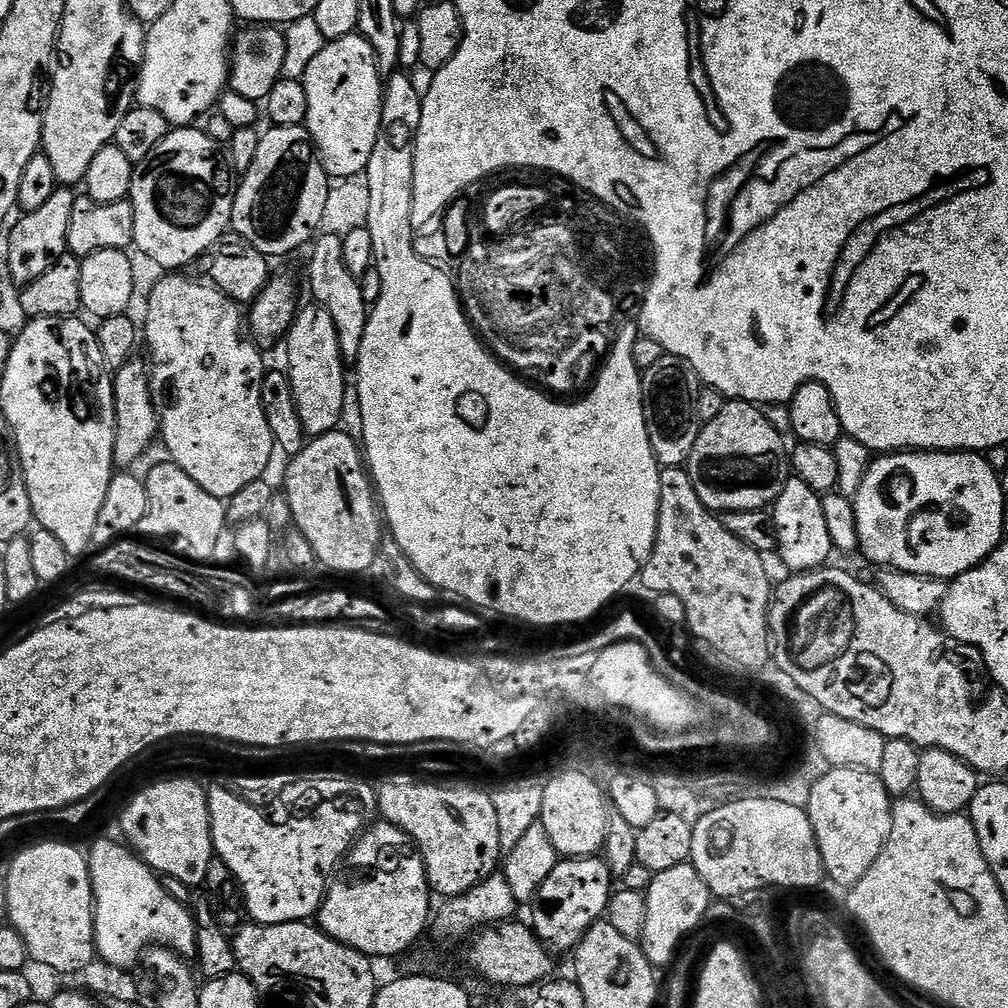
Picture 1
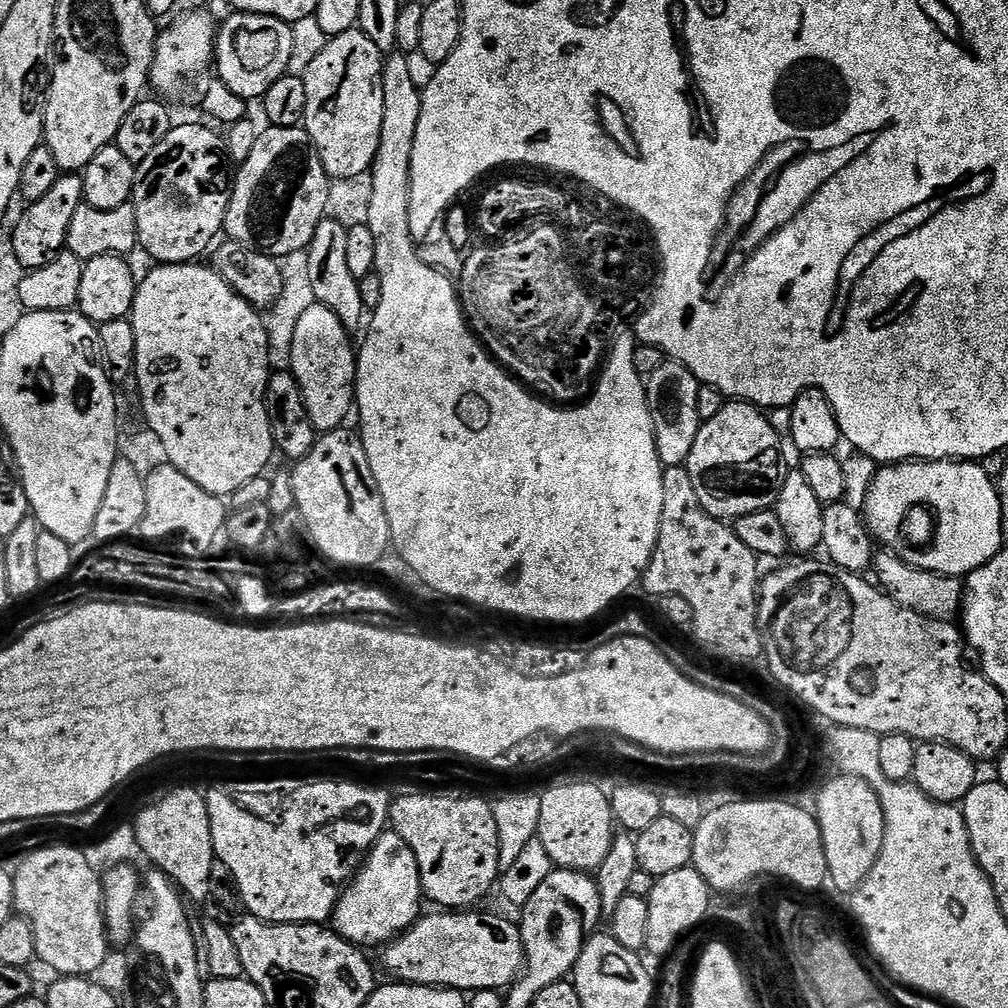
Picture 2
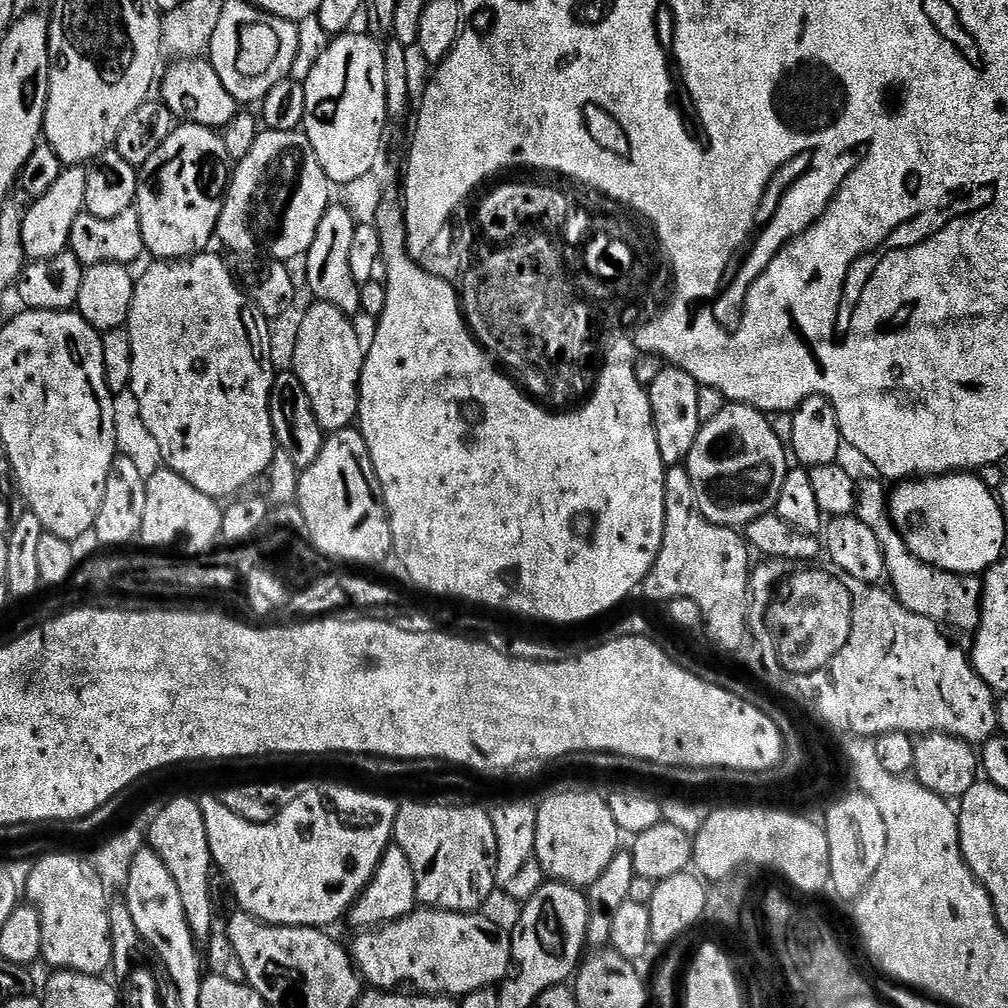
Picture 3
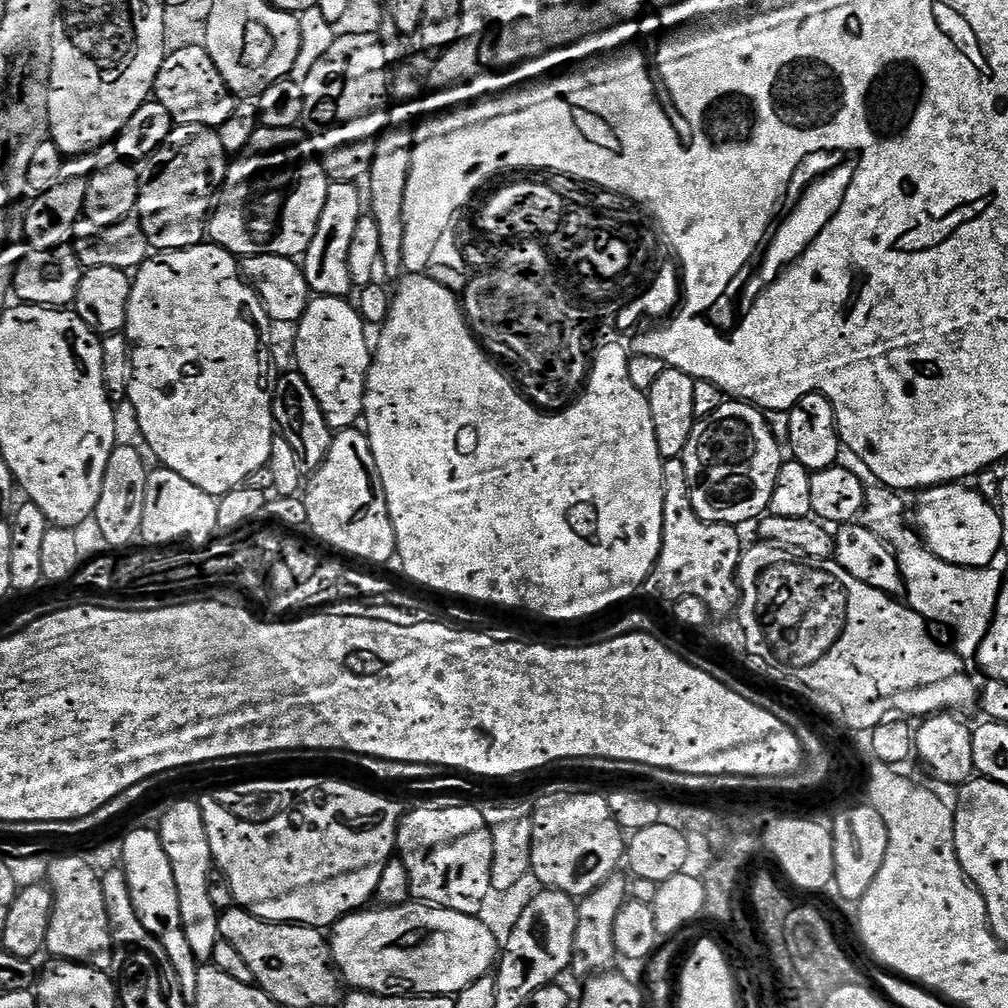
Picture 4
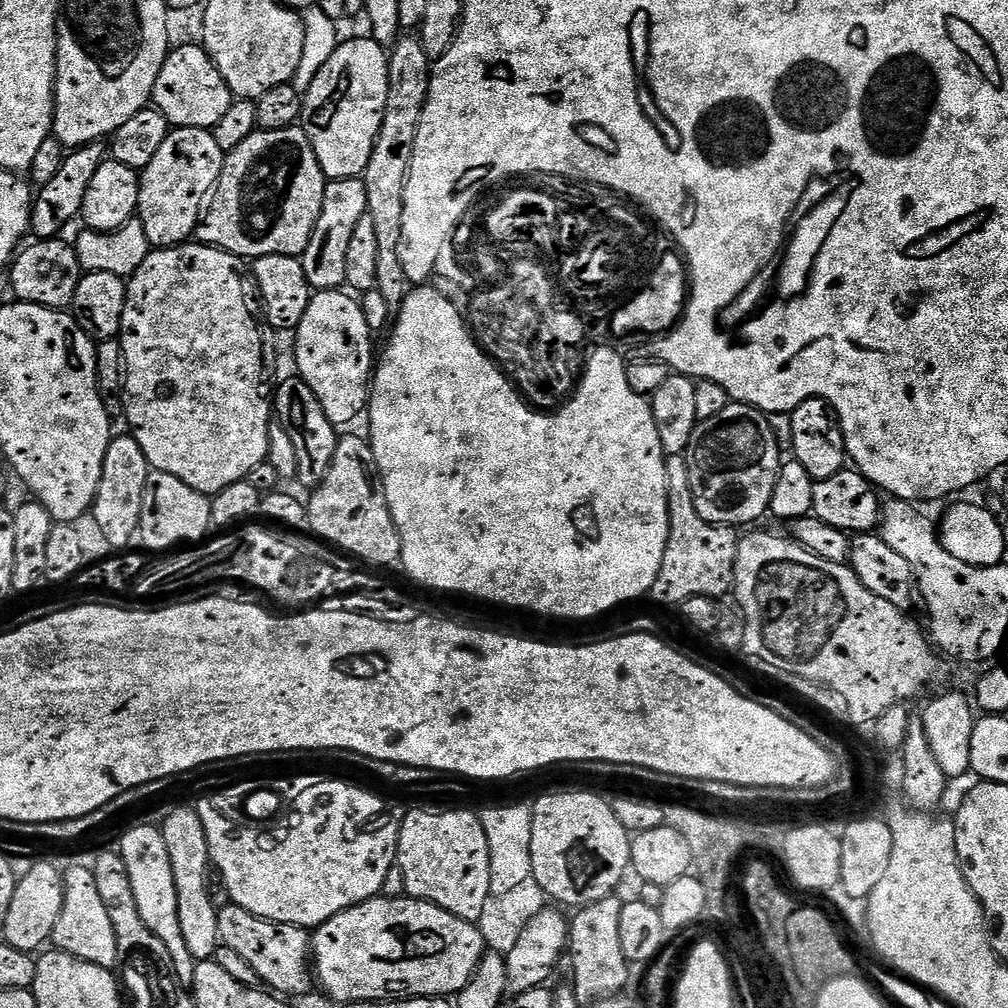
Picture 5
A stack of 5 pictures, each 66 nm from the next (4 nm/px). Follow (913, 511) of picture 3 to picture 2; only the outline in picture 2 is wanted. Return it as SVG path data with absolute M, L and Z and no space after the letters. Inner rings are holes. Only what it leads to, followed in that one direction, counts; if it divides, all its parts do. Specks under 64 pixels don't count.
M909 460L907 464L889 464L881 467L877 471L874 482L870 486L870 494L866 498L862 509L864 523L868 525L868 531L872 533L877 541L880 540L885 549L901 556L907 564L915 568L921 568L927 572L937 572L943 576L955 576L957 578L967 577L968 573L978 570L986 562L990 562L1000 553L1004 546L1004 534L1002 523L1004 517L1001 514L1000 493L995 479L988 477L988 472L984 469L985 465L971 460Z

